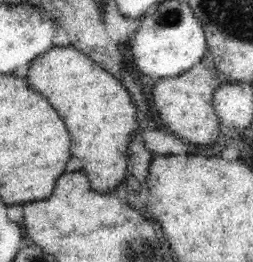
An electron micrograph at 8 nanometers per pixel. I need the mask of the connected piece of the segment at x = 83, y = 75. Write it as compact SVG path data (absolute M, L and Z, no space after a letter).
M54 46L49 52L36 56L27 66L28 85L35 92L40 92L48 102L58 110L64 118L68 132L72 136L72 156L82 160L82 168L86 170L92 190L100 194L115 192L116 187L123 184L128 174L128 146L132 132L138 128L138 114L131 94L128 94L118 77L110 74L102 65L92 60L83 51L70 46Z

